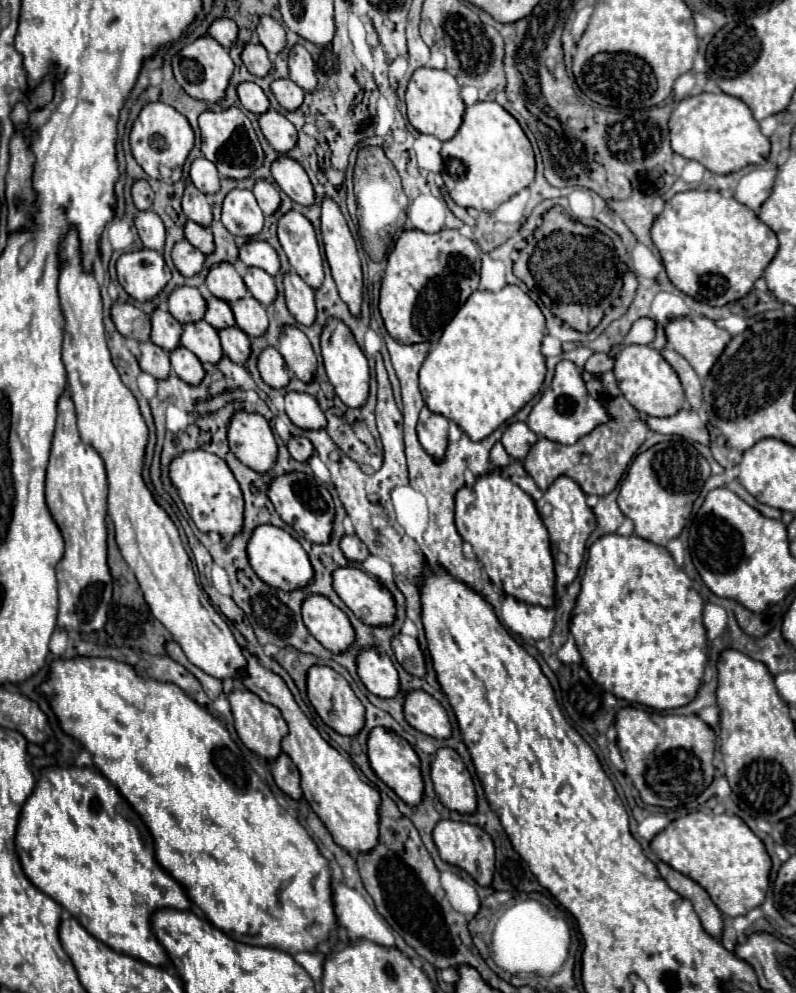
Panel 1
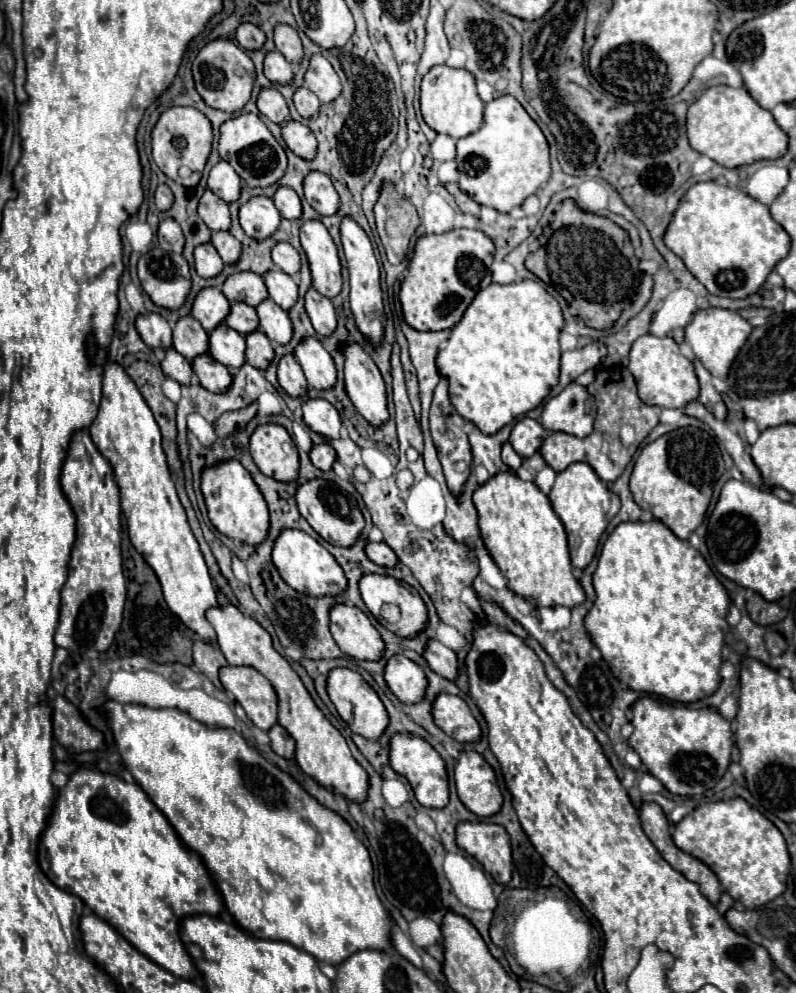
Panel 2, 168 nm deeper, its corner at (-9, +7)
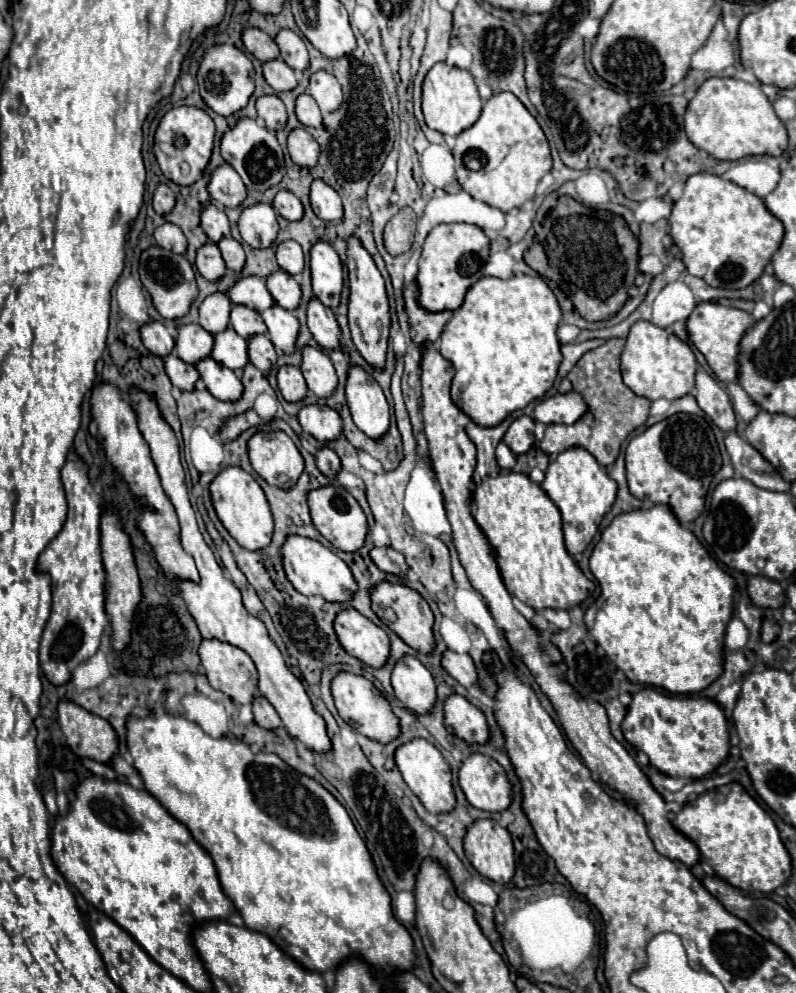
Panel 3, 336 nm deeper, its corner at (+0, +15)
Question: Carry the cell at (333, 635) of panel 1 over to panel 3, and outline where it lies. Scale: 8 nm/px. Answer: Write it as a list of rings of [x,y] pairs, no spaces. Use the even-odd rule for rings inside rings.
[[[346,608],[336,616],[334,630],[344,650],[362,660],[370,668],[382,668],[390,658],[390,638],[372,620],[354,608]]]

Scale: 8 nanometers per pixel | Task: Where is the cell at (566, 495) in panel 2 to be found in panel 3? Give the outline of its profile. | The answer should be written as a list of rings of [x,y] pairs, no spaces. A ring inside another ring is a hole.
[[[576,446],[564,450],[562,454],[558,454],[554,462],[550,462],[542,488],[562,512],[566,550],[572,556],[584,552],[586,546],[592,542],[594,534],[598,532],[602,518],[610,512],[616,500],[618,484],[606,474],[606,470],[596,462],[596,458],[590,452]]]

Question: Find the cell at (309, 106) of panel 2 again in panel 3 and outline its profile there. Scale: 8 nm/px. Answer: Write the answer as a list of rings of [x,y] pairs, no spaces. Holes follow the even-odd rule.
[[[300,94],[296,100],[296,116],[304,126],[318,128],[322,126],[322,116],[316,100],[310,94]]]

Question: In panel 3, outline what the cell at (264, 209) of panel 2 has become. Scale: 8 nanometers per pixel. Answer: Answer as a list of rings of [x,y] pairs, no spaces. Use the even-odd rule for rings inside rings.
[[[254,204],[244,208],[238,228],[246,244],[252,248],[268,248],[278,236],[276,210],[270,204]]]

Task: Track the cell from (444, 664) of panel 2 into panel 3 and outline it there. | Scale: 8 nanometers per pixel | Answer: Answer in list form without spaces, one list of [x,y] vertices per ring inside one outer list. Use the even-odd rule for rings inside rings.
[[[446,650],[442,658],[442,666],[454,676],[464,688],[478,688],[478,674],[476,674],[476,664],[470,658],[470,654],[456,654],[452,650]]]

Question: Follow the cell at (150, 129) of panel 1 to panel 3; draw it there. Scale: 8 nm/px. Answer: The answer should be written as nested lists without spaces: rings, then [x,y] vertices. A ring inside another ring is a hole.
[[[180,106],[180,108],[172,108],[170,112],[166,112],[154,136],[154,152],[156,152],[156,160],[160,164],[162,174],[180,186],[194,184],[210,162],[212,148],[214,148],[214,134],[216,134],[216,126],[212,118],[200,108]],[[184,162],[188,164],[188,172],[182,172]]]

